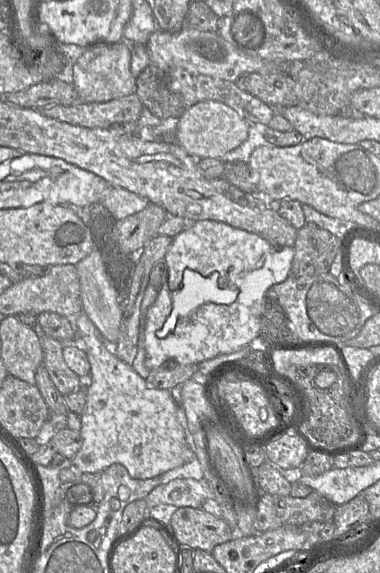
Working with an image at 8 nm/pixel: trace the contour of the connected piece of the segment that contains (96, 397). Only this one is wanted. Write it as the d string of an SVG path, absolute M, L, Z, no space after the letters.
M84 313L73 318L80 345L91 365L92 385L87 391L86 406L81 414L82 447L72 459L82 473L102 473L112 464L122 464L135 479L149 479L180 467L195 458L189 446L187 418L184 409L176 402L170 390L152 389L132 366L115 355L115 343L104 338L91 319Z

